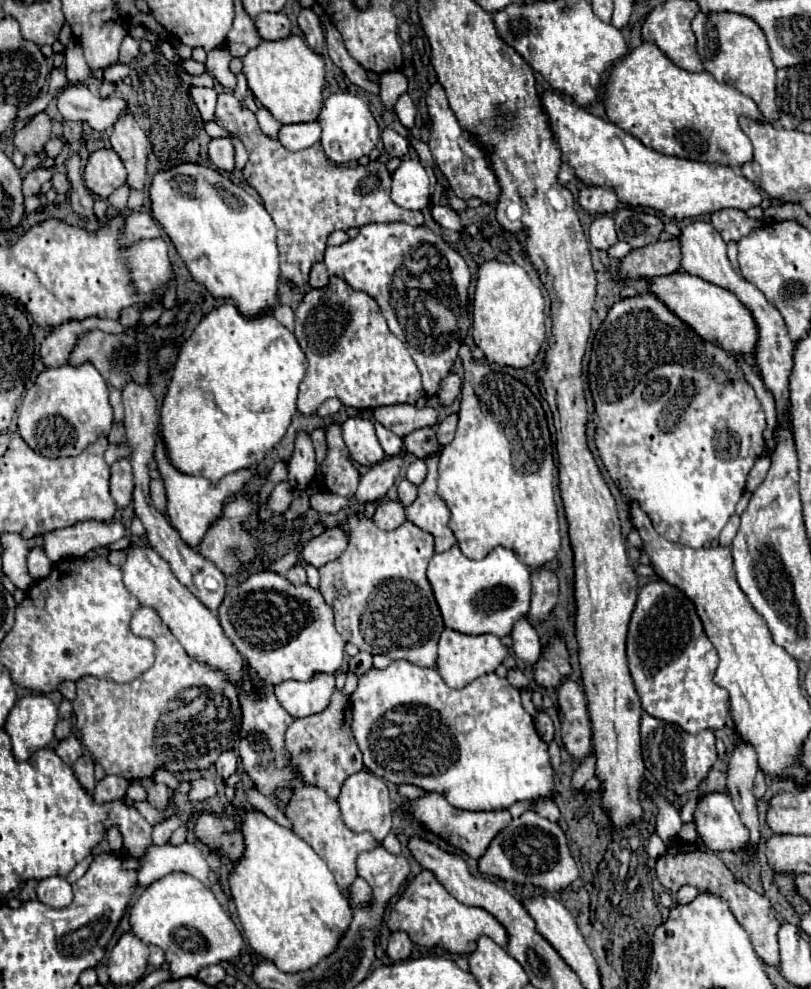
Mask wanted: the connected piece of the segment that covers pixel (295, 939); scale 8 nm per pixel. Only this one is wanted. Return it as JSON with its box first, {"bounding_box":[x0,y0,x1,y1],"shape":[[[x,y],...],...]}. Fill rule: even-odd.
{"bounding_box":[229,811,353,973],"shape":[[[245,811],[241,815],[241,823],[245,835],[245,853],[235,863],[235,871],[229,877],[229,885],[249,945],[263,959],[271,961],[279,971],[285,973],[309,971],[321,959],[331,955],[337,949],[343,935],[347,933],[347,927],[353,919],[349,895],[339,889],[325,861],[293,831],[277,825],[273,819],[257,811]]]}

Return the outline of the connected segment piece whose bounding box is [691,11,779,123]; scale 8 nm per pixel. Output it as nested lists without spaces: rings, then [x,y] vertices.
[[[697,13],[693,23],[693,33],[697,37],[697,53],[701,57],[703,69],[709,71],[719,83],[725,83],[743,95],[751,97],[765,119],[777,121],[775,103],[775,65],[771,61],[771,51],[763,29],[747,15],[739,13]]]

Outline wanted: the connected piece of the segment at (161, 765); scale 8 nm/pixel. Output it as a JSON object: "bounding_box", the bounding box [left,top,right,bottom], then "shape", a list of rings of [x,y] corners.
{"bounding_box":[73,607,241,781],"shape":[[[141,607],[131,621],[131,631],[155,641],[155,663],[149,671],[125,685],[97,677],[77,681],[73,713],[83,743],[107,775],[119,775],[127,781],[149,779],[157,769],[167,769],[169,773],[207,769],[223,751],[231,751],[239,737],[241,707],[235,685],[231,685],[221,671],[215,671],[189,657],[153,609]]]}

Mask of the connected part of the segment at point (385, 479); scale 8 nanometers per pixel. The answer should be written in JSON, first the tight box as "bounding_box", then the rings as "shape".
{"bounding_box":[355,455,403,505],"shape":[[[397,455],[397,457],[391,457],[389,461],[381,461],[377,465],[373,465],[363,477],[361,477],[361,483],[359,483],[359,489],[355,493],[355,501],[359,505],[369,505],[369,503],[375,503],[379,499],[385,497],[387,489],[395,483],[397,475],[399,475],[399,469],[401,469],[401,463],[403,463],[403,455]]]}

